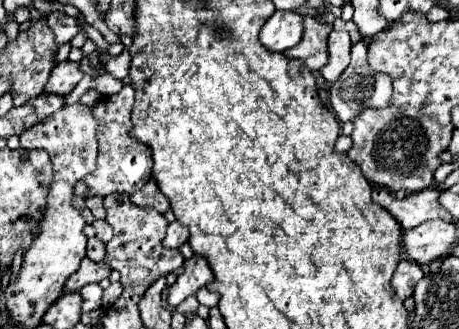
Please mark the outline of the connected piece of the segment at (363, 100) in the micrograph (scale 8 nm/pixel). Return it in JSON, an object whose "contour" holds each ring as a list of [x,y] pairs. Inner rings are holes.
{"contour":[[[363,41],[355,43],[351,47],[351,63],[349,63],[347,71],[341,75],[341,79],[331,85],[329,101],[331,101],[331,107],[335,109],[337,119],[341,123],[353,121],[355,115],[359,115],[365,107],[387,107],[389,105],[389,101],[391,101],[391,79],[387,75],[381,75],[381,73],[369,69],[367,47]]]}

